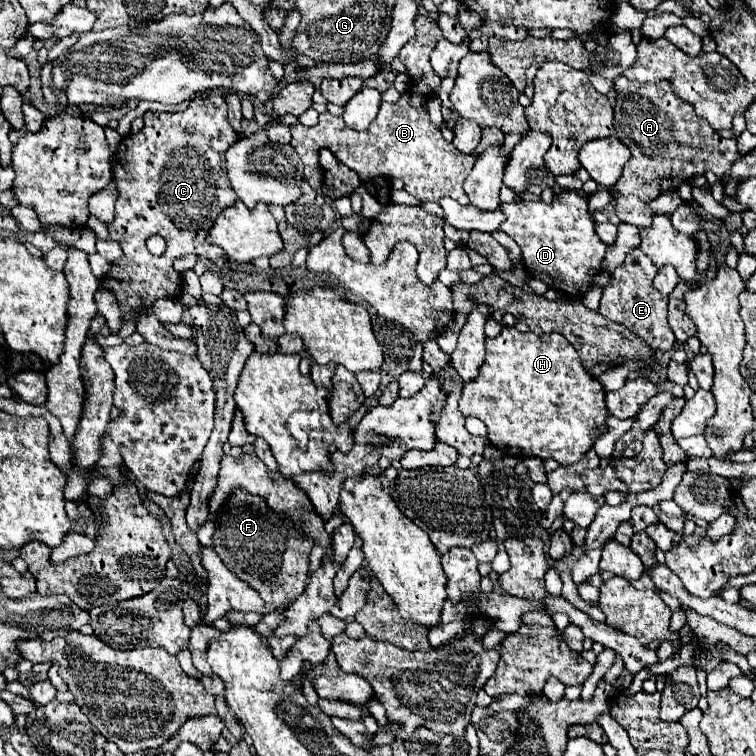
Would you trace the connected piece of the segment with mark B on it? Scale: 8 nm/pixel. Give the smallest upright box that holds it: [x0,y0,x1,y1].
[291,16,475,204]

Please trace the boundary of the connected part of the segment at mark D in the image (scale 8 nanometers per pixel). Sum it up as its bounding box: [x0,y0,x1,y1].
[501,190,607,298]

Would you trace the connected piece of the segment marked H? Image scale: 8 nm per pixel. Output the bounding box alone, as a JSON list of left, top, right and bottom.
[459,328,609,466]

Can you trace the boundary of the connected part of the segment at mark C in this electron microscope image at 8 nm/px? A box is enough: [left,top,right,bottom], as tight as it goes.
[101,96,239,316]

